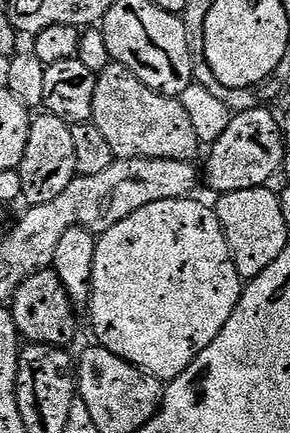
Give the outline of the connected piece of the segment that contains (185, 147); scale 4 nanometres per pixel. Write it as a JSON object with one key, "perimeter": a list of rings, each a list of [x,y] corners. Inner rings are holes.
{"perimeter":[[[118,63],[107,65],[105,71],[97,74],[91,121],[105,135],[113,157],[120,161],[148,157],[194,162],[201,150],[197,131],[193,131],[193,123],[181,102],[145,87],[133,71]]]}

